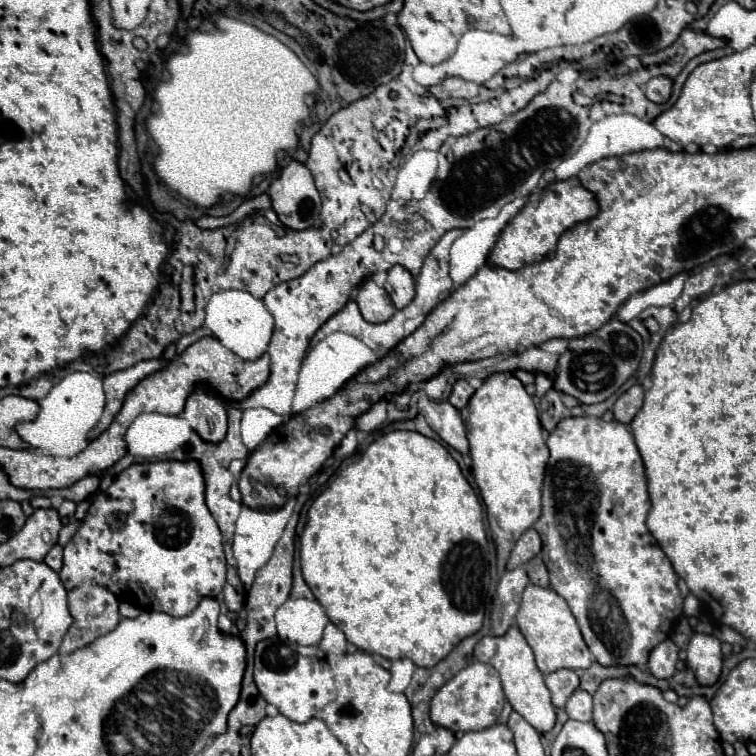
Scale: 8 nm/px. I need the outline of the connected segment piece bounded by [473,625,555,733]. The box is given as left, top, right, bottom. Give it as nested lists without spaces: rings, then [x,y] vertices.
[[[511,625],[509,631],[505,635],[501,635],[501,637],[483,637],[475,645],[473,657],[477,661],[489,663],[491,667],[497,669],[507,701],[511,703],[511,707],[519,715],[525,717],[525,721],[529,721],[539,733],[547,733],[547,731],[553,729],[553,725],[555,725],[555,707],[551,703],[549,689],[545,687],[543,673],[535,665],[535,657],[533,657],[531,647],[527,645],[525,637],[521,635],[521,631],[515,625]]]

